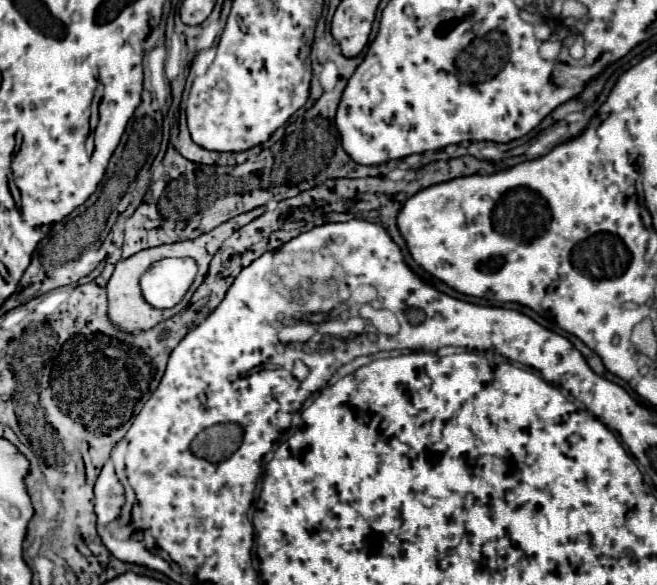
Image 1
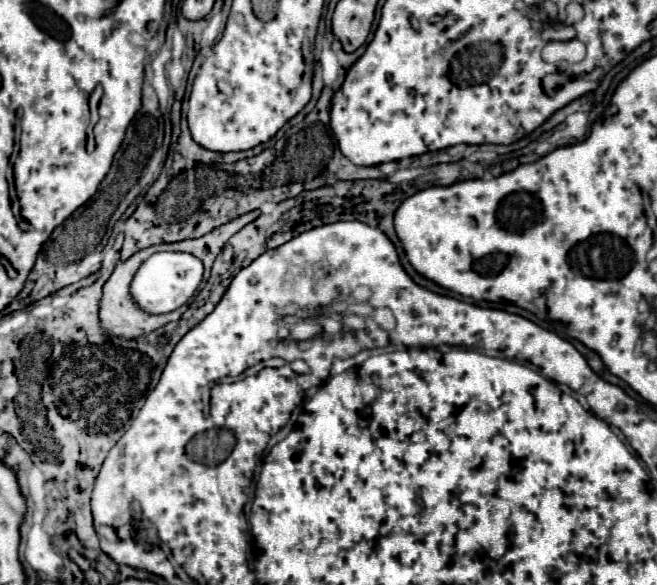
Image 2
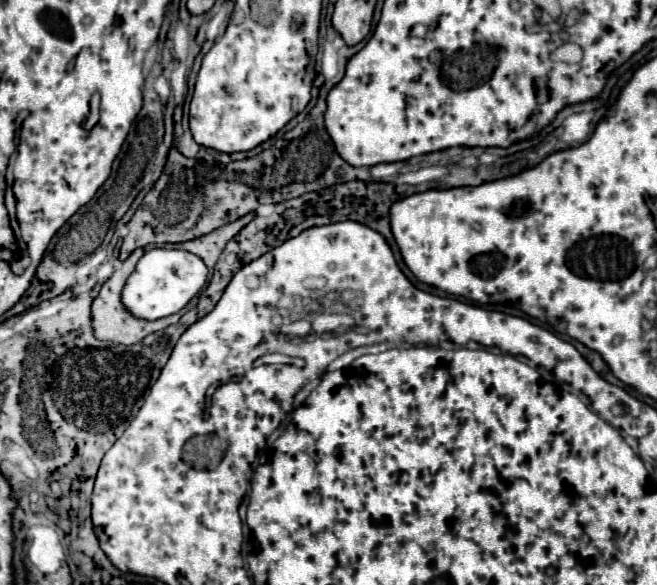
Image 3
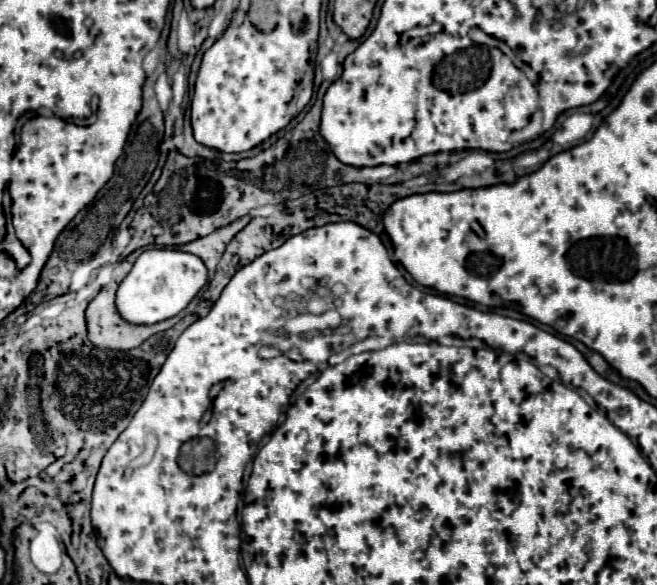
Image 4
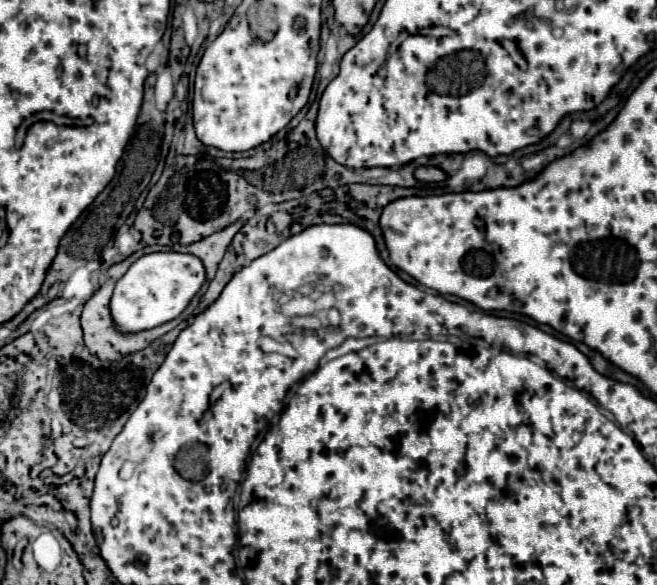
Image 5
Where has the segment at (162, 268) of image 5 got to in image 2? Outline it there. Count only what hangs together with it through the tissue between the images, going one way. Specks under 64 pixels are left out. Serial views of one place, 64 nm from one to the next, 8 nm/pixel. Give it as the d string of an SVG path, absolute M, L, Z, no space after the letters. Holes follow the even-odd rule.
M158 252L150 256L140 270L136 272L132 280L132 298L138 302L140 308L144 308L150 314L164 314L180 308L198 288L202 280L202 262L194 258L192 254L182 252Z

